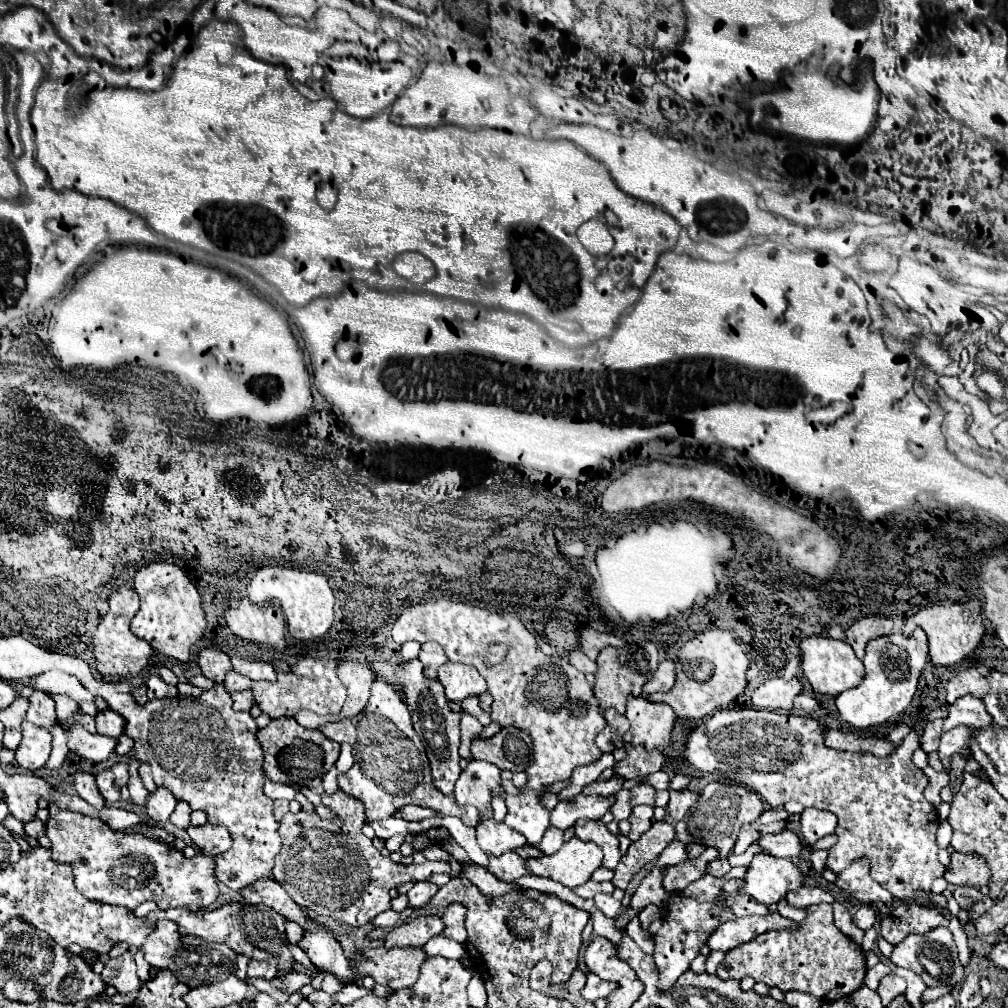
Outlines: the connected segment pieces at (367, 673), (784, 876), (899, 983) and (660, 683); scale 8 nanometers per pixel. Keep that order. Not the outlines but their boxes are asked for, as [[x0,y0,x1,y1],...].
[[334,660,374,720],[742,854,802,904],[876,974,906,1006],[644,660,676,694]]

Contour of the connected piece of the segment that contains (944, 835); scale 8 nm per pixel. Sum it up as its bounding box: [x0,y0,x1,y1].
[936,822,953,848]

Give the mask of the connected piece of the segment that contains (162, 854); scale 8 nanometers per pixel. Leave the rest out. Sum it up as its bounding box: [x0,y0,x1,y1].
[46,804,220,912]

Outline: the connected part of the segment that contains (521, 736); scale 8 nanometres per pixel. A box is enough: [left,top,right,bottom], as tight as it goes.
[470,728,532,772]

